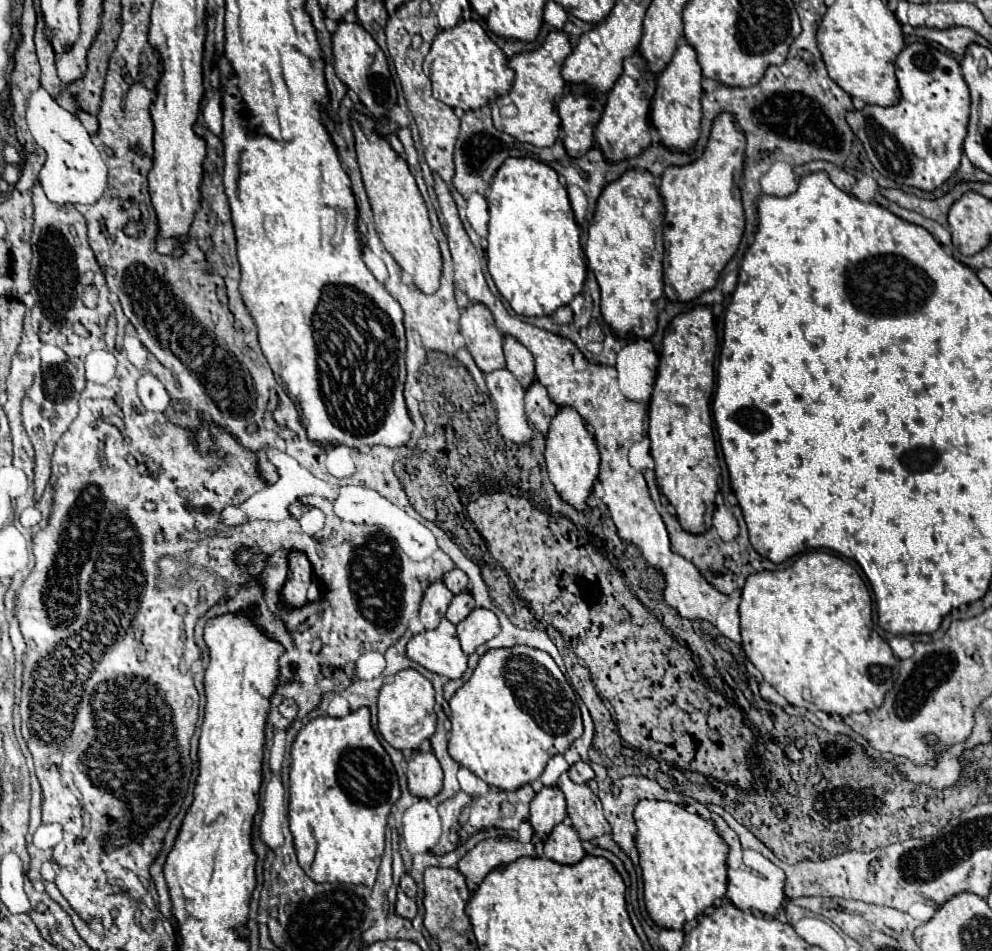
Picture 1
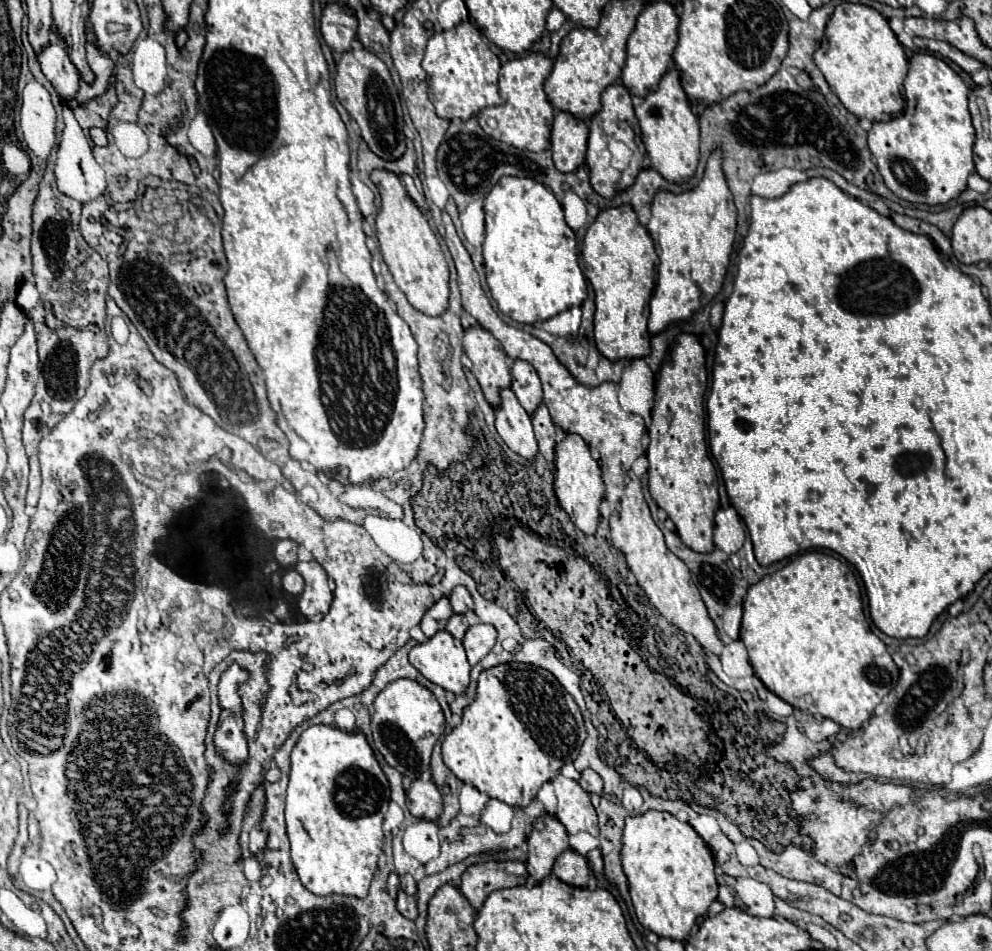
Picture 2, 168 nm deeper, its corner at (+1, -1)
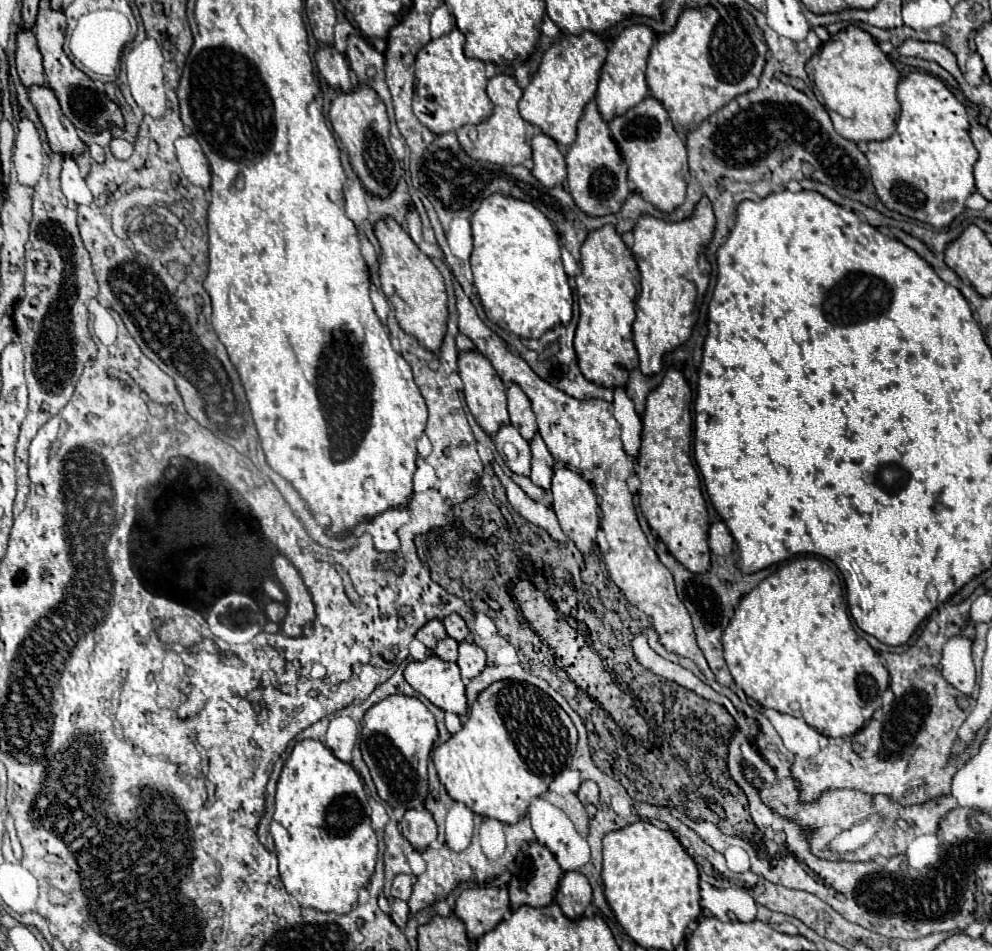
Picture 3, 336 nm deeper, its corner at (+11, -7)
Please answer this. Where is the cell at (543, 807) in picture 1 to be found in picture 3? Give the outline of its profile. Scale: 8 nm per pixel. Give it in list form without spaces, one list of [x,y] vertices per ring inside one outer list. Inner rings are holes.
[[[538,842],[526,846],[518,854],[516,870],[508,884],[510,908],[544,908],[552,904],[562,874],[562,868],[556,864],[556,858],[548,852],[548,848]]]

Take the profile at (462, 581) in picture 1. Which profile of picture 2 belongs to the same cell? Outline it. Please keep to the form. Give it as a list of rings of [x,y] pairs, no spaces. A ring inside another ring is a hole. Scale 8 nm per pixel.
[[[456,586],[456,588],[450,592],[448,600],[450,600],[452,608],[454,608],[458,614],[468,612],[468,610],[474,610],[474,600],[472,600],[470,592],[468,592],[464,586]]]

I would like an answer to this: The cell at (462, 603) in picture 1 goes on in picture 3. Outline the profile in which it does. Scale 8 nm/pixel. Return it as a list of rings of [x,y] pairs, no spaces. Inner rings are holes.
[[[444,638],[444,640],[436,646],[434,654],[436,654],[438,658],[442,658],[444,662],[456,662],[456,660],[458,660],[458,642],[456,642],[454,638]]]

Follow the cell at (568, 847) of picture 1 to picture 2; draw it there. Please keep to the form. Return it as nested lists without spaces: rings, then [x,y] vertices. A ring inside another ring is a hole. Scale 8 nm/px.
[[[566,848],[554,862],[552,874],[556,878],[560,878],[566,884],[574,884],[574,886],[586,886],[588,878],[590,878],[590,870],[588,870],[588,862],[582,854],[574,854],[574,850]]]

